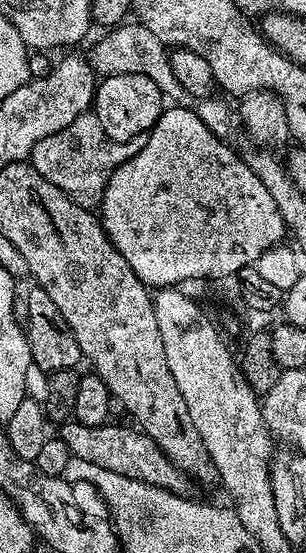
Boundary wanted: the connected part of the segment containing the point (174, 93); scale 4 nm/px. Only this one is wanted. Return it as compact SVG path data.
M124 23L108 28L107 33L100 41L95 41L91 45L91 50L85 53L85 58L94 72L100 78L112 77L113 75L145 75L157 83L157 87L162 91L164 98L171 103L183 103L188 100L187 93L177 83L177 78L173 76L173 67L169 56L168 46L153 35L143 24Z

